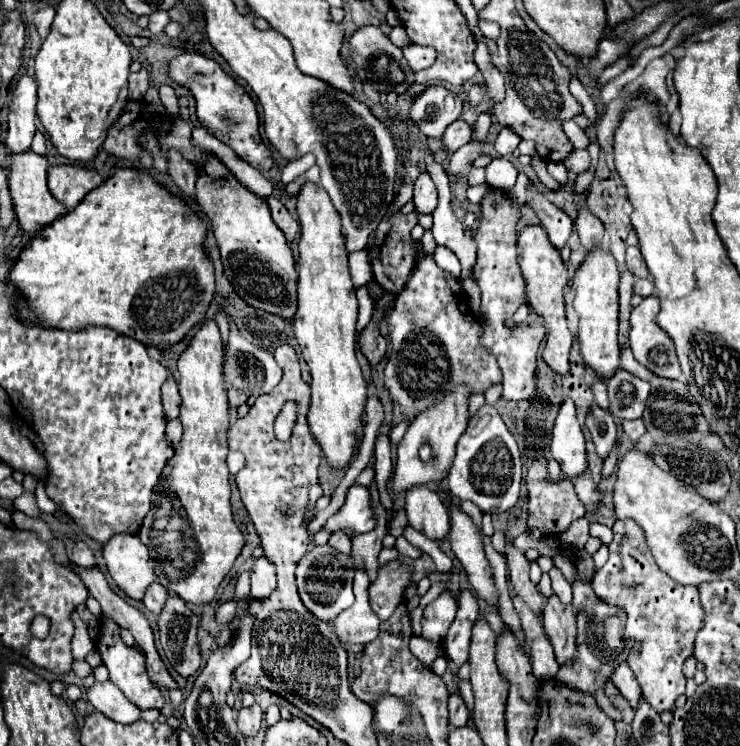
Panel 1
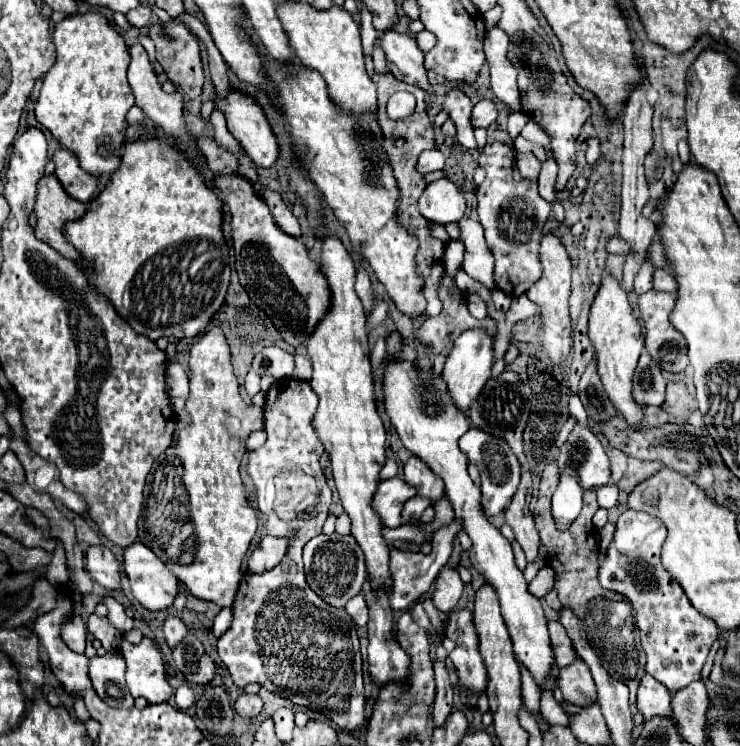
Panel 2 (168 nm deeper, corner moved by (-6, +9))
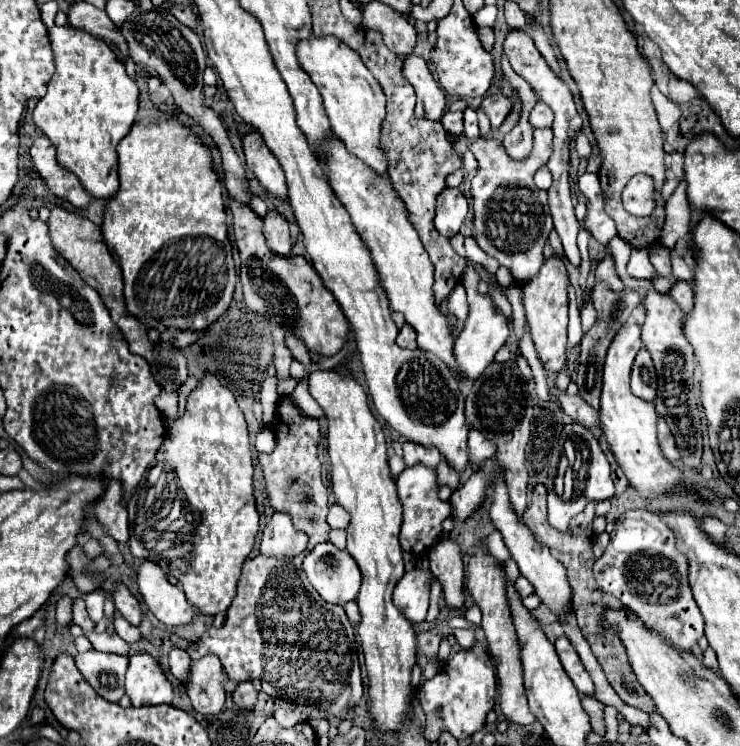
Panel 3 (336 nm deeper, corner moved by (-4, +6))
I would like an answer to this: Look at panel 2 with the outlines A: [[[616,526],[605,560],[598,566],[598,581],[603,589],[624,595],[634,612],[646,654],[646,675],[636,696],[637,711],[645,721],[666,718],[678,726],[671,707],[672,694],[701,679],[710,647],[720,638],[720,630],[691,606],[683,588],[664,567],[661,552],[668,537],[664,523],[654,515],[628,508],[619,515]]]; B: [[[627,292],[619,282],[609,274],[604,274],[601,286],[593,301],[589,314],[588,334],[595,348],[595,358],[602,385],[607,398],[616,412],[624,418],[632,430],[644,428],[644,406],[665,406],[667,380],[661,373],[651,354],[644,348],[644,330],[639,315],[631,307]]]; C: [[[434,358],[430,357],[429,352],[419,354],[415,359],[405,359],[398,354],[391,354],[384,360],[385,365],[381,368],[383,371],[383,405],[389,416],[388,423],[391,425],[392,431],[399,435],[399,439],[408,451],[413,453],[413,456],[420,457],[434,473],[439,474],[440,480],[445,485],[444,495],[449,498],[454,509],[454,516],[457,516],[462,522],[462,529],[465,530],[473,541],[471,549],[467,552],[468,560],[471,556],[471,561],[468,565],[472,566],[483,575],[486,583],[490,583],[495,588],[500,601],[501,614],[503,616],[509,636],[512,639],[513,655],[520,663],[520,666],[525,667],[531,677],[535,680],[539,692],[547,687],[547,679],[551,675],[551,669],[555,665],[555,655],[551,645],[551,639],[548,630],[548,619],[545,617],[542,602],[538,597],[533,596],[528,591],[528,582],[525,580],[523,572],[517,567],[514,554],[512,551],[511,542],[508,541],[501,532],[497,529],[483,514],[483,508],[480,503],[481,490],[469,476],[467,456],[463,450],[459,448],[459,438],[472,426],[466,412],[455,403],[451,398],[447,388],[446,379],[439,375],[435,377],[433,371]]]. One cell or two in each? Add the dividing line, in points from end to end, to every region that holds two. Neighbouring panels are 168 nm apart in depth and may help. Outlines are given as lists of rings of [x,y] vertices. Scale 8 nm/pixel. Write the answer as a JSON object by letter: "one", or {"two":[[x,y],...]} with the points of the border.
{"A":{"two":[[646,674],[655,678],[671,694]]},"B":{"two":[[645,349],[637,359],[632,376],[631,391],[634,399],[643,406]]},"C":"one"}

